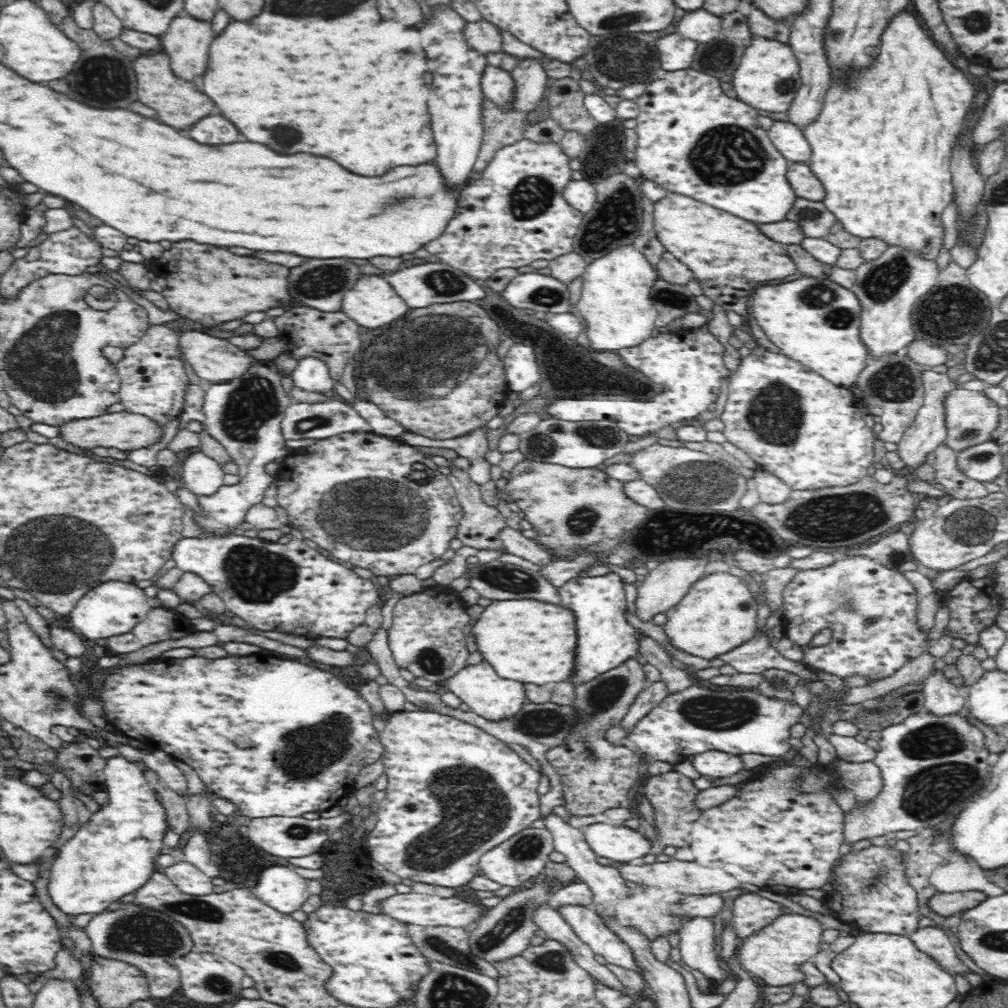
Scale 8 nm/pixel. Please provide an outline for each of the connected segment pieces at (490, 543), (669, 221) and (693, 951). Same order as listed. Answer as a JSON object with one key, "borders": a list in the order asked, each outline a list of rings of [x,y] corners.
{"borders":[[[[453,459],[449,468],[451,469],[448,474],[449,482],[455,489],[455,495],[457,496],[458,503],[461,505],[463,515],[458,524],[458,540],[462,544],[466,544],[466,546],[472,546],[472,552],[480,550],[480,548],[504,550],[504,547],[502,547],[503,542],[499,536],[502,528],[507,526],[504,521],[504,516],[501,516],[495,507],[488,506],[482,501],[482,495],[479,490],[480,485],[472,483],[472,478],[470,478],[466,469],[462,470],[458,468],[453,464]]],[[[668,192],[654,203],[654,231],[666,251],[686,264],[698,282],[738,276],[744,282],[758,284],[797,274],[797,266],[785,246],[766,237],[756,223],[719,211],[690,196]]],[[[698,916],[686,922],[678,944],[681,959],[689,967],[702,972],[711,984],[722,983],[726,978],[723,964],[718,958],[716,924],[717,921],[712,916]]]]}

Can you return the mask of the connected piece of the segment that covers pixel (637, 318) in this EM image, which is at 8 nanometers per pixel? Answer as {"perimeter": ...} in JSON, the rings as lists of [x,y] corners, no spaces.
{"perimeter":[[[633,245],[619,247],[594,259],[582,274],[582,292],[574,306],[592,343],[590,348],[619,352],[639,346],[656,333],[658,311],[651,299],[651,288],[659,280],[657,270]]]}

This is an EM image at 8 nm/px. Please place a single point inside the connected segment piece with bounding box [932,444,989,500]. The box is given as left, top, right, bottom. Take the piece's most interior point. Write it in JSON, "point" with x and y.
{"point":[947,473]}

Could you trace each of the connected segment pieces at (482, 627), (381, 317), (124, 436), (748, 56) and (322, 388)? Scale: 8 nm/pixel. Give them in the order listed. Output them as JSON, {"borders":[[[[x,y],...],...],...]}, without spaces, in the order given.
{"borders":[[[[529,598],[492,601],[475,624],[471,624],[469,635],[474,638],[483,660],[490,660],[498,676],[506,676],[508,680],[542,686],[562,682],[574,670],[578,638],[574,614],[562,606]]],[[[362,276],[344,294],[342,312],[364,328],[380,328],[408,312],[404,300],[382,276]]],[[[121,411],[106,413],[90,419],[74,419],[59,426],[60,437],[64,442],[92,450],[93,448],[118,448],[118,450],[132,451],[142,446],[150,446],[162,438],[162,428],[150,417],[138,413]]],[[[752,37],[743,49],[743,54],[732,76],[736,96],[757,110],[785,112],[790,108],[797,90],[801,87],[798,76],[799,62],[786,42],[764,37]]],[[[314,357],[300,359],[291,377],[294,386],[306,392],[325,393],[334,386],[334,379],[330,377],[326,363]]]]}

